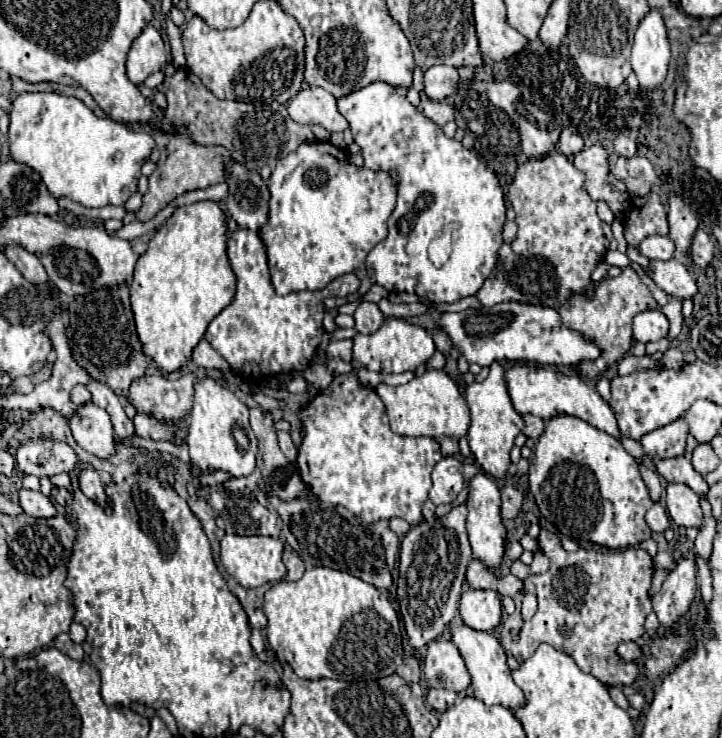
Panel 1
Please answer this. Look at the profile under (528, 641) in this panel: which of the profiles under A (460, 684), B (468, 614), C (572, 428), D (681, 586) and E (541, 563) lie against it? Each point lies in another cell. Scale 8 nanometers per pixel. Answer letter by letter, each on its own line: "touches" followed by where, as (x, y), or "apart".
A: apart
B: touches (500, 624)
C: touches (614, 549)
D: touches (651, 603)
E: touches (549, 563)

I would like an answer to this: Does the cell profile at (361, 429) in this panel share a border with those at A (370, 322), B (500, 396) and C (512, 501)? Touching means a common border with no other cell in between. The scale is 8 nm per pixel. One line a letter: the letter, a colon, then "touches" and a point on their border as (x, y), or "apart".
A: apart
B: apart
C: apart

